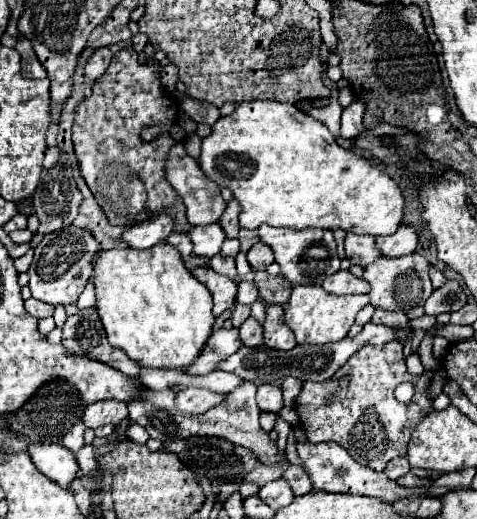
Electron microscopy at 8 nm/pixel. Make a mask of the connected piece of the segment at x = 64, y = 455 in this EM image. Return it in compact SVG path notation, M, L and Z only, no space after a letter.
M32 443L30 457L34 465L60 487L70 487L70 483L78 477L74 453L64 449L60 443Z

